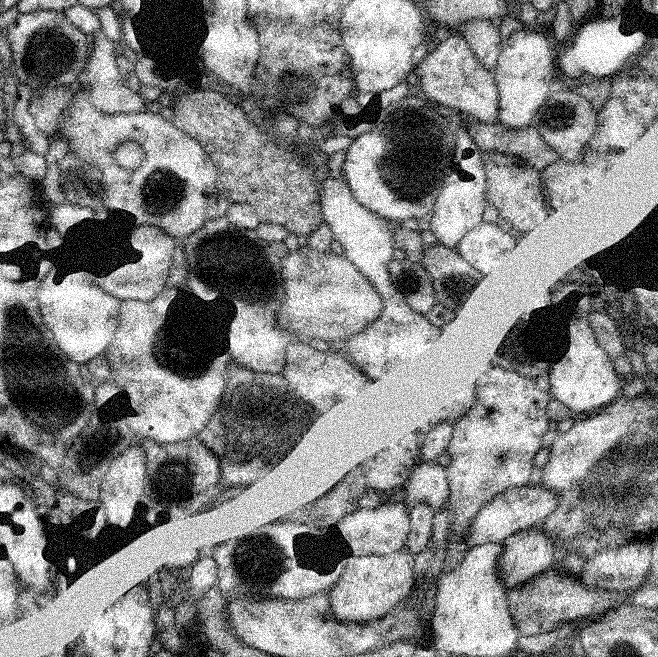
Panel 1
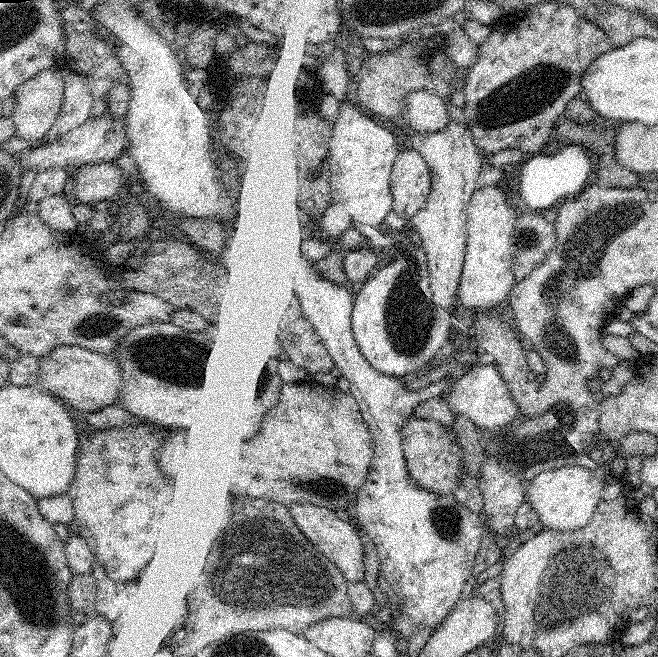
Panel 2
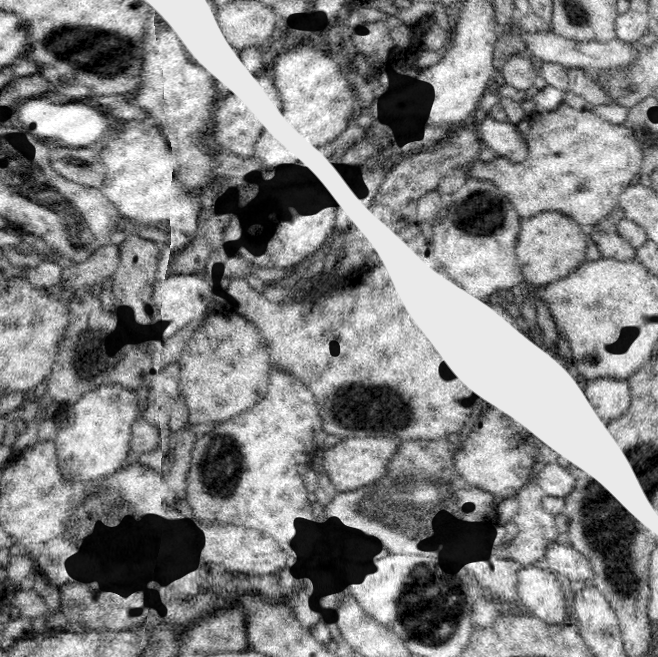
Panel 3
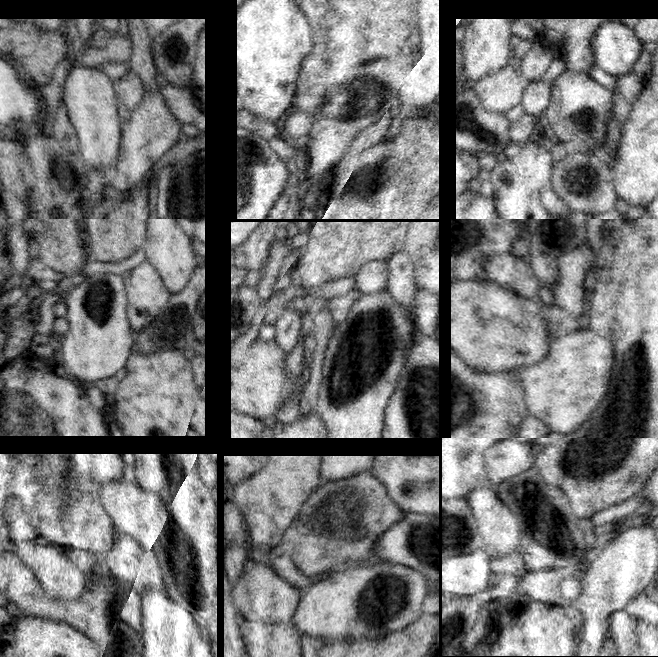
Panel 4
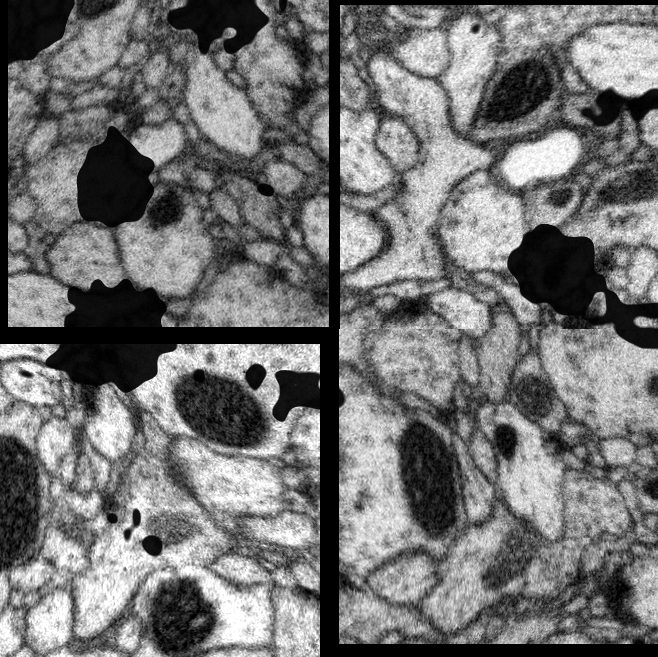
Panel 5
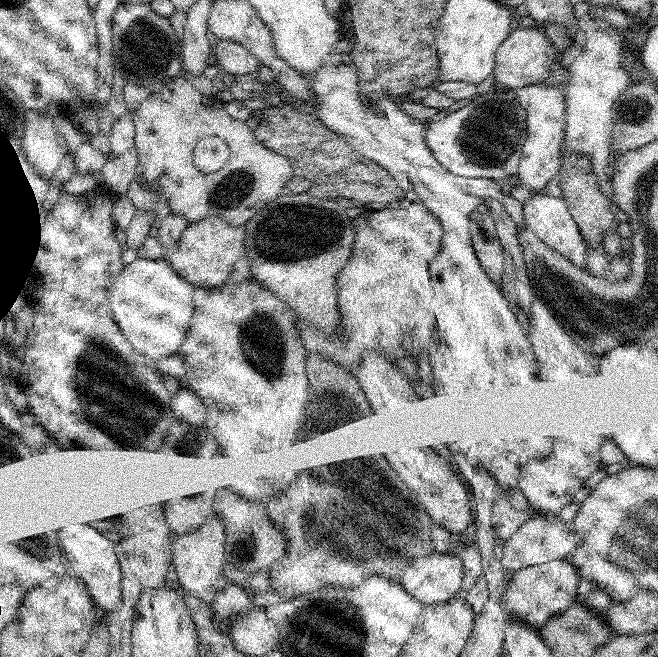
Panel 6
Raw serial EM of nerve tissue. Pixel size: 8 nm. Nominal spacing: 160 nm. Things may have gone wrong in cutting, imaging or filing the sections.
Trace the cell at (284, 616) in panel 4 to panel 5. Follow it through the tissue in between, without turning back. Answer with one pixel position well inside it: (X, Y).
(238, 571)

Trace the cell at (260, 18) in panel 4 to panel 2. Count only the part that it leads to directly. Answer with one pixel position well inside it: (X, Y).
(362, 155)

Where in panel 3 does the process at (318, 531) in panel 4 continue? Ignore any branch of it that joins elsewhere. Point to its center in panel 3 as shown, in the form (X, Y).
(422, 510)

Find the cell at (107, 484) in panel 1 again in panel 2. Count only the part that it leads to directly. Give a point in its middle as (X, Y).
(90, 645)

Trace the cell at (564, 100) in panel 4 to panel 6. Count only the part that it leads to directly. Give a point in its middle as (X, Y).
(143, 45)

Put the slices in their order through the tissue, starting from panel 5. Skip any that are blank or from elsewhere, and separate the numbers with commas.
5, 3, 2, 6, 1, 4

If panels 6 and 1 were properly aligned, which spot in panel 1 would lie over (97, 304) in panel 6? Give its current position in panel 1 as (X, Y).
(22, 312)

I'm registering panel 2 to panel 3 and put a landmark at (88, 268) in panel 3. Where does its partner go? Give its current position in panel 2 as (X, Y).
(553, 365)

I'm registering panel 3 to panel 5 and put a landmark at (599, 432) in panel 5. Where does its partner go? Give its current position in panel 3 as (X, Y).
(10, 414)

